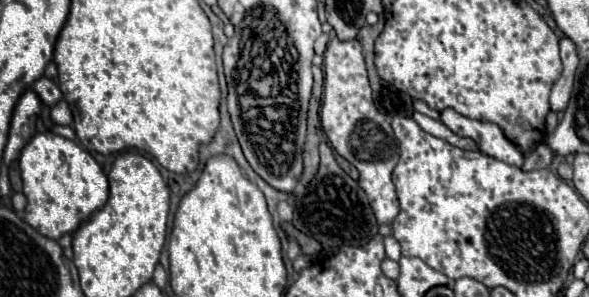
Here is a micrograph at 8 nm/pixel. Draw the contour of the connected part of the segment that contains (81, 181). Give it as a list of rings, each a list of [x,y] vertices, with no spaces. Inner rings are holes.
[[[37,133],[21,151],[19,169],[23,177],[23,193],[27,197],[25,221],[49,239],[73,233],[81,219],[87,219],[109,197],[107,174],[77,143],[55,135]]]

